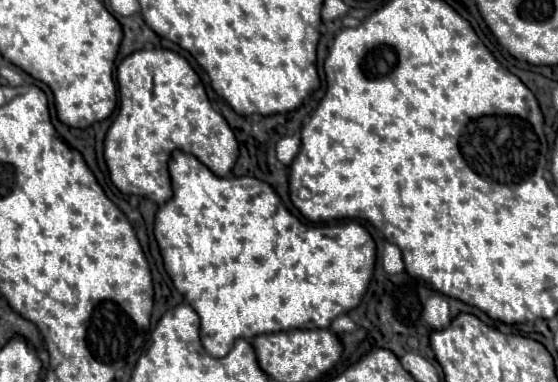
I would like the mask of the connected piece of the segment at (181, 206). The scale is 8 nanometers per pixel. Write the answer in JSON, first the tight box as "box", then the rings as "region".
{"box":[155,151,375,357],"region":[[[173,151],[169,159],[169,175],[171,175],[171,187],[173,197],[157,211],[155,215],[155,239],[159,243],[159,251],[163,257],[163,265],[167,267],[169,277],[173,279],[175,289],[185,297],[185,301],[195,309],[195,313],[201,319],[201,345],[211,357],[225,357],[233,343],[237,339],[253,339],[255,335],[263,333],[277,333],[277,331],[289,331],[289,329],[327,329],[329,323],[351,309],[355,309],[361,301],[361,297],[367,291],[369,279],[373,275],[375,265],[375,243],[365,227],[361,227],[355,221],[345,223],[329,223],[329,225],[303,225],[295,215],[291,215],[279,201],[277,193],[263,181],[255,177],[235,177],[235,179],[221,179],[213,175],[199,159],[193,155],[187,155],[183,151]]]}

